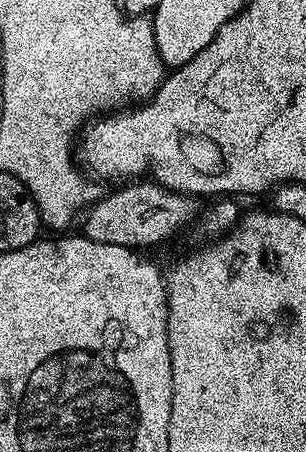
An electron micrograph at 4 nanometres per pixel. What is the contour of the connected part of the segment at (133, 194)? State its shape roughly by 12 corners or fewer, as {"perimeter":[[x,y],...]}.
{"perimeter":[[131,182],[92,203],[82,235],[147,250],[196,223],[196,197]]}

